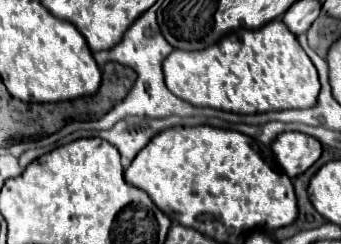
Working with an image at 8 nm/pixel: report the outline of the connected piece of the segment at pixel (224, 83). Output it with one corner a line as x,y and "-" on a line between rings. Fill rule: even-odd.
273,20
257,30
241,28
229,32
205,50
173,50
163,60
163,72
167,88
181,100
239,114
309,108
319,94
313,62
281,20

